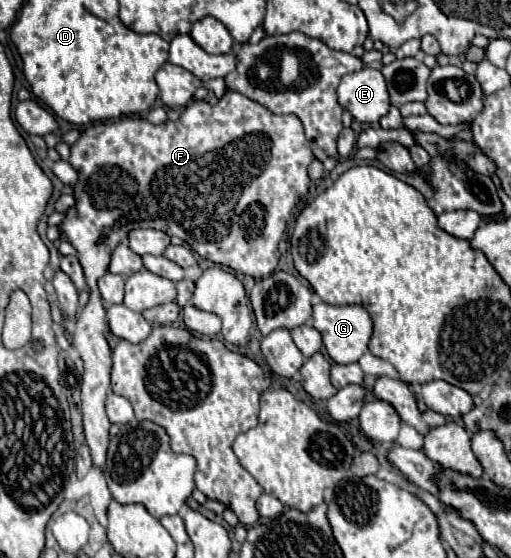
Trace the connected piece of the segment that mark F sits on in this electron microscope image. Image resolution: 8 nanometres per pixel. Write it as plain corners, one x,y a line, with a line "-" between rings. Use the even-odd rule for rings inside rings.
228,90
216,106
210,106
204,100
192,100
176,122
156,126
146,118
136,116
100,122
86,128
70,152
70,164
78,172
78,182
74,184
76,204
66,212
58,228
60,240
66,240
76,248
90,292
88,304
80,310
74,322
72,344
84,360
80,388
86,442
94,466
102,468
106,462
110,428
104,412
106,394
110,392
110,348
104,338
106,308
96,280
108,272
114,248
124,242
132,230
154,228
168,236
182,238
200,258
230,266
232,270
256,280
270,276
278,266
278,242
284,236
292,208
308,194
310,178
306,166
314,160
314,154
296,116
278,116
262,104
232,90

